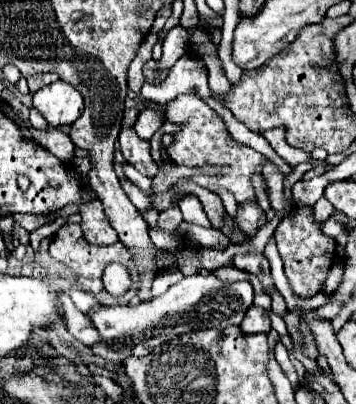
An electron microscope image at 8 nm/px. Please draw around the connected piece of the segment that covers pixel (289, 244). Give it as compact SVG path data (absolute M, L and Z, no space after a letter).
M307 206L297 208L295 214L281 220L281 224L277 226L273 236L277 242L277 250L279 250L279 256L283 260L291 290L301 298L317 294L321 290L321 284L327 278L331 264L335 262L335 238L323 236L319 232L319 222L315 222L311 218L311 208L307 208Z

